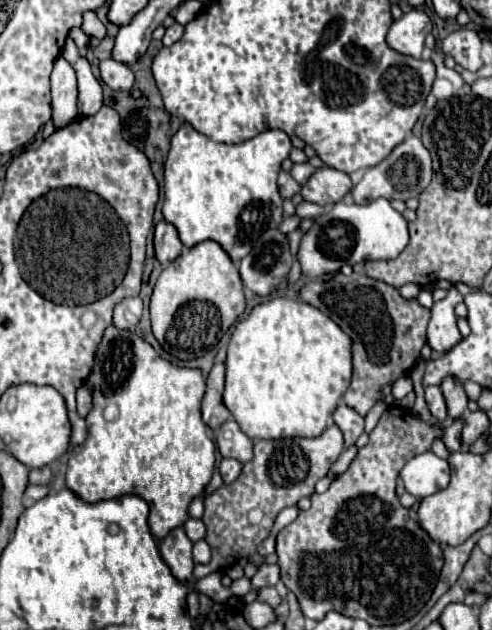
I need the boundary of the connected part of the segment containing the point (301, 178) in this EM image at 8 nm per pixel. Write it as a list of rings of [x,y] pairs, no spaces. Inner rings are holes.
[[[299,163],[299,165],[293,165],[291,175],[293,175],[293,179],[295,179],[299,185],[305,185],[307,179],[313,175],[313,171],[315,171],[315,167],[311,167],[309,163]]]

